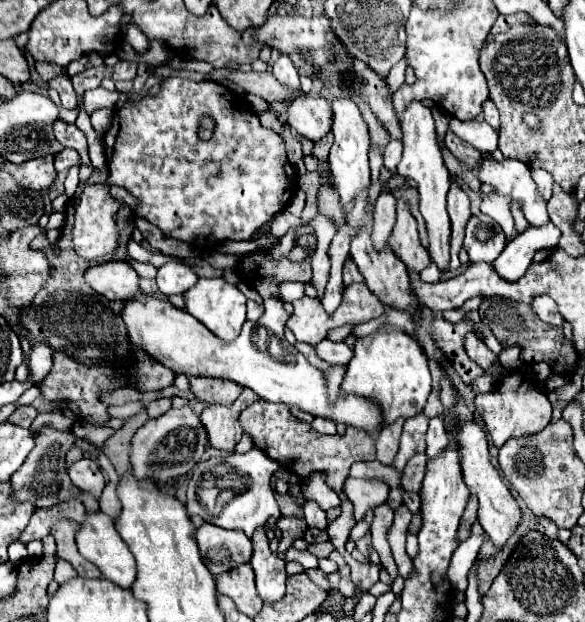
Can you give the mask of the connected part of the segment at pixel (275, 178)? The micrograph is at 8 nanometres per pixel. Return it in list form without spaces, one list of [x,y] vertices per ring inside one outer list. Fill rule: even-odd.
[[[167,78],[161,82],[157,96],[145,96],[137,104],[125,104],[119,108],[111,122],[113,140],[105,140],[105,156],[109,152],[109,176],[102,185],[86,185],[81,195],[75,228],[73,248],[79,256],[93,260],[111,254],[117,248],[115,212],[120,203],[110,195],[112,185],[127,188],[137,200],[137,214],[155,224],[165,236],[173,236],[187,244],[205,246],[205,242],[223,240],[249,240],[253,232],[277,212],[285,210],[291,196],[297,192],[297,172],[289,164],[283,140],[261,126],[255,112],[239,108],[239,102],[231,100],[229,90],[217,82],[191,82],[181,78]],[[199,116],[211,116],[217,122],[211,140],[199,140]]]

